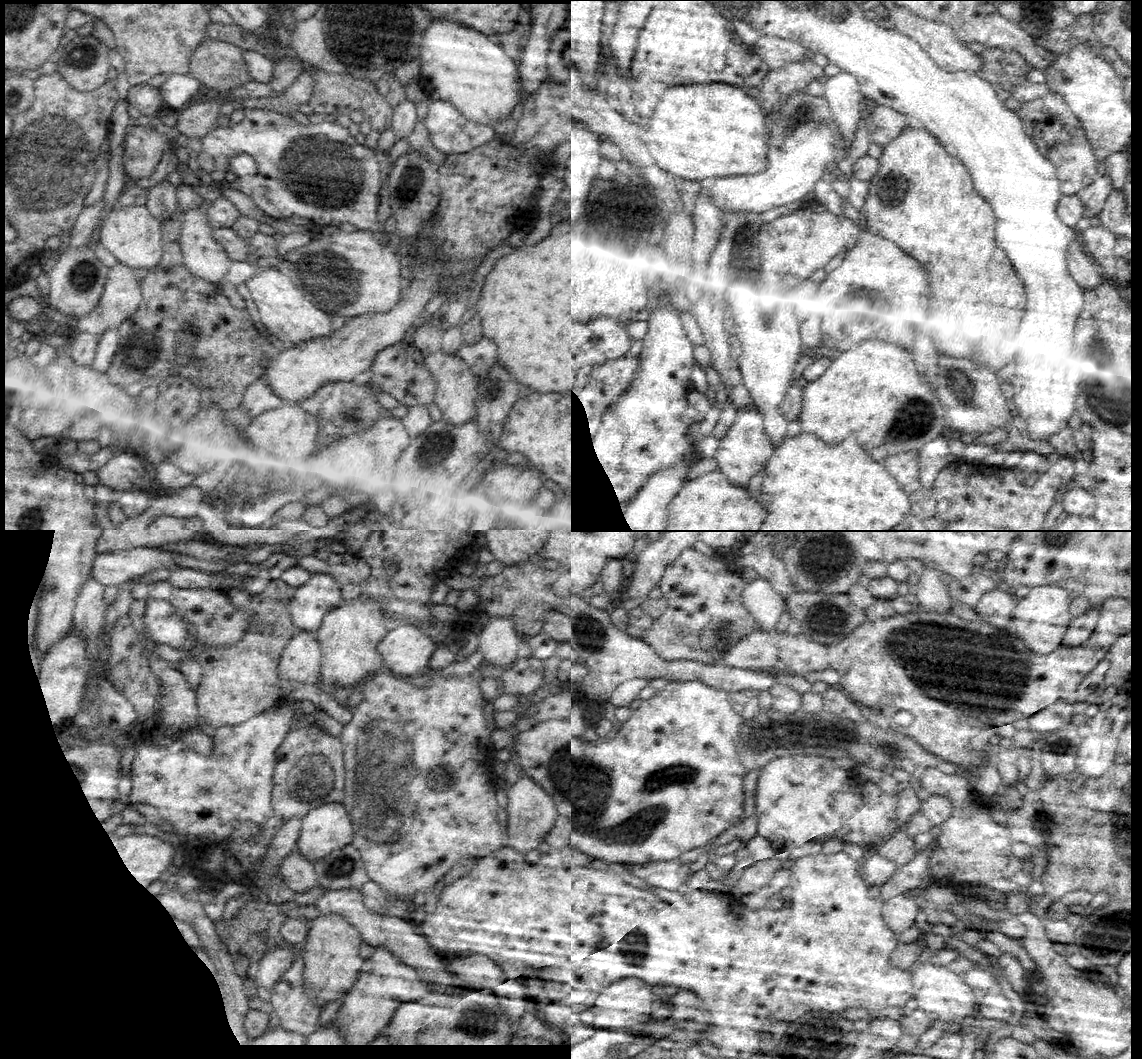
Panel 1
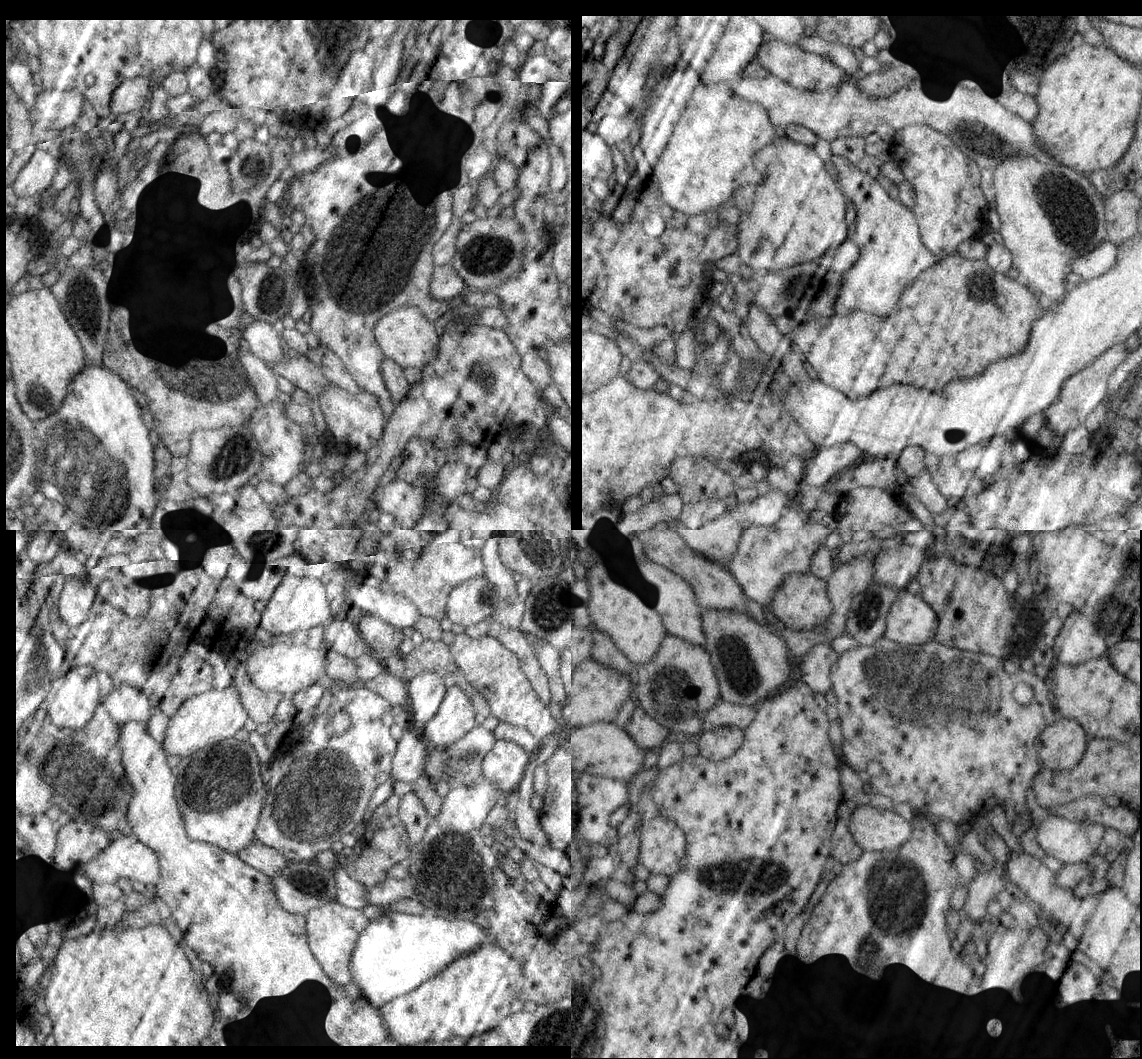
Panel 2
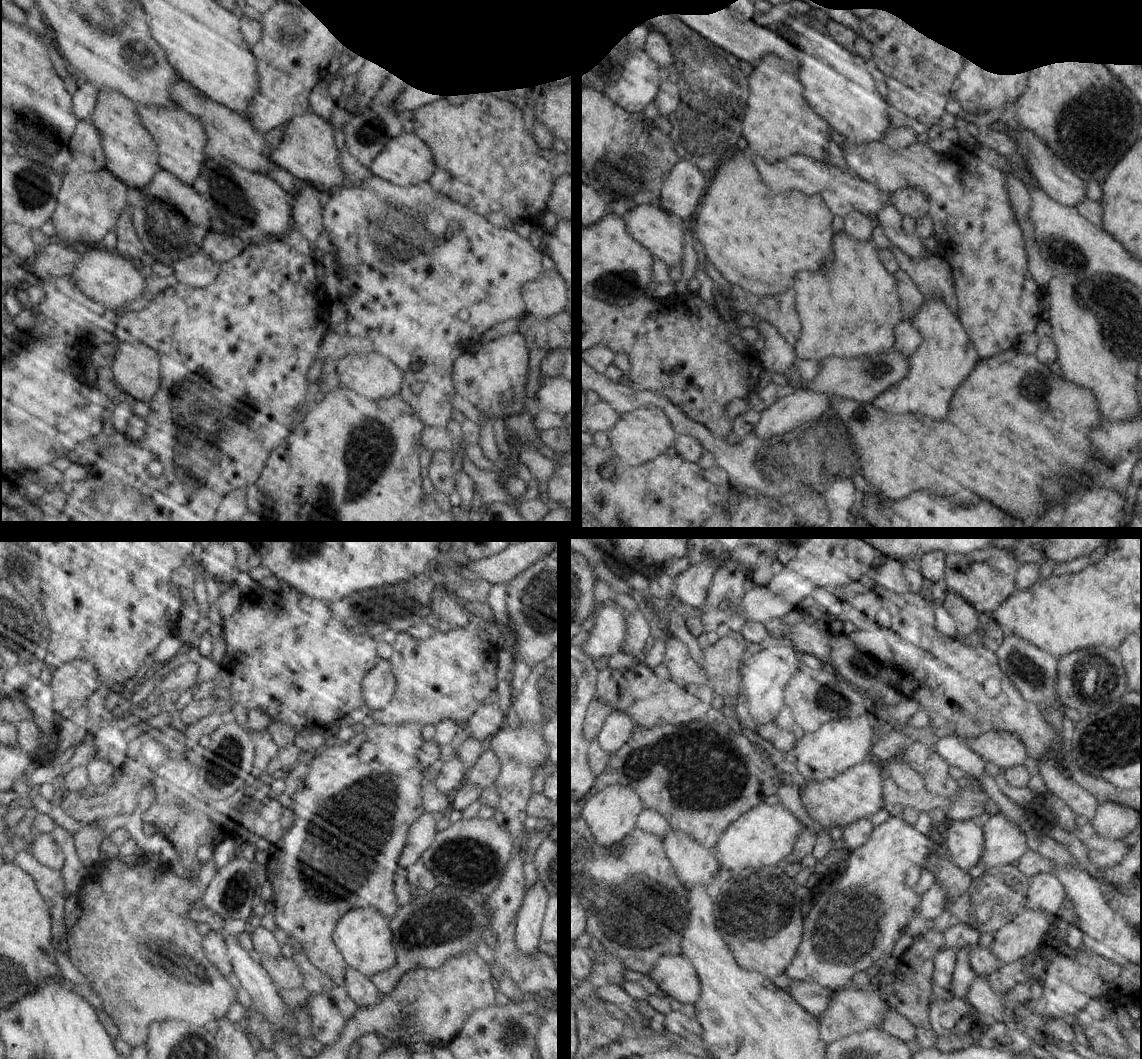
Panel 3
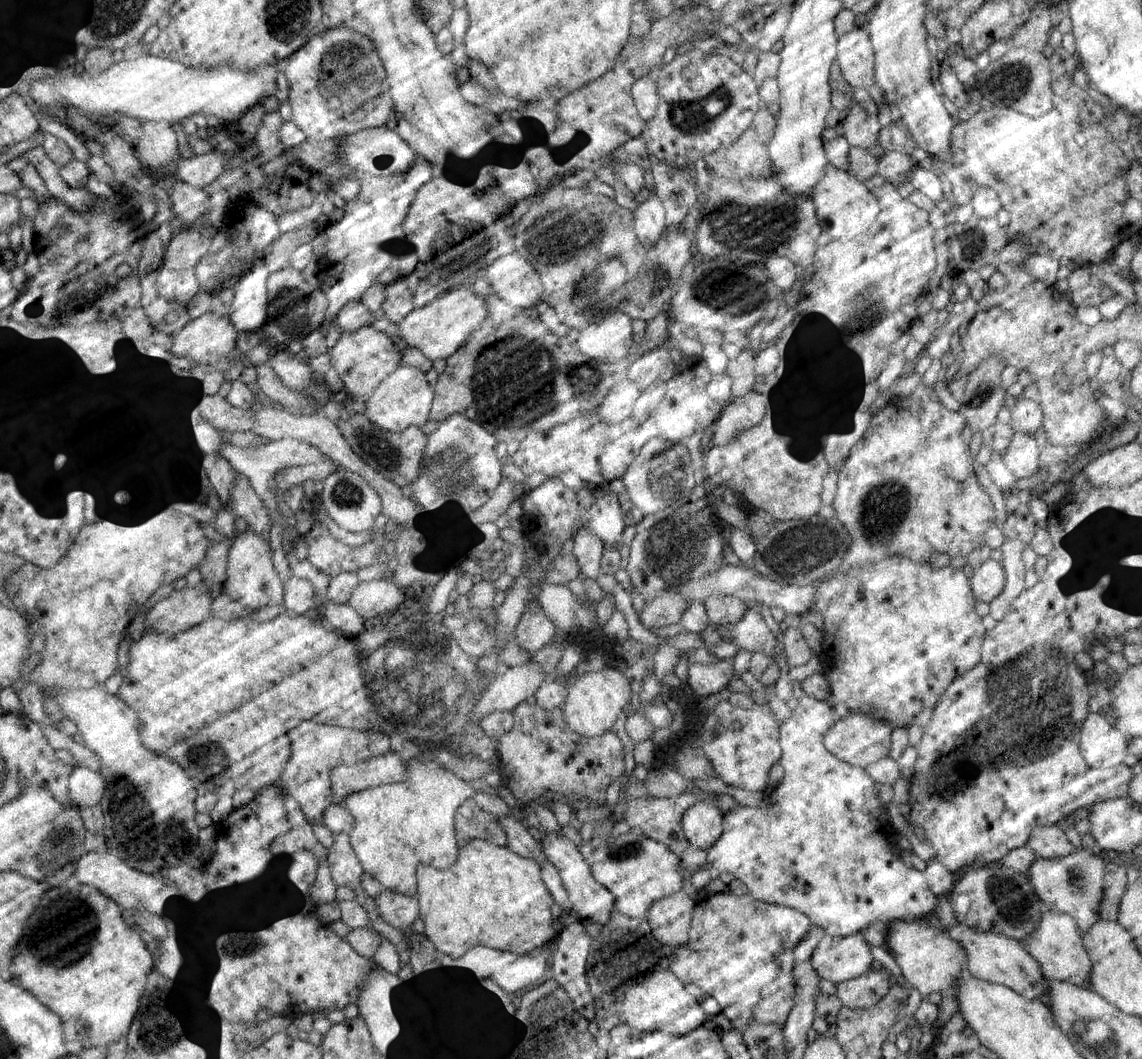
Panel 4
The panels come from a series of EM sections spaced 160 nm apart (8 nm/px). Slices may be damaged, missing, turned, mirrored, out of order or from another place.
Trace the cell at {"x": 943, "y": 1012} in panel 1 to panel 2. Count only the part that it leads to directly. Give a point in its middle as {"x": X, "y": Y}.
{"x": 55, "y": 110}

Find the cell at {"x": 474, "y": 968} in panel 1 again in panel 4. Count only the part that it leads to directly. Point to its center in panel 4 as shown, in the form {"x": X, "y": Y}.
{"x": 1045, "y": 841}

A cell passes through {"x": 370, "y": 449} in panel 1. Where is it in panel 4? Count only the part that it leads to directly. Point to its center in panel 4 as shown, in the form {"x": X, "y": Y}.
{"x": 650, "y": 224}

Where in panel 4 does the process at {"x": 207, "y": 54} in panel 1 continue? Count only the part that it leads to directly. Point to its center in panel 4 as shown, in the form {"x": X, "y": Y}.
{"x": 208, "y": 339}

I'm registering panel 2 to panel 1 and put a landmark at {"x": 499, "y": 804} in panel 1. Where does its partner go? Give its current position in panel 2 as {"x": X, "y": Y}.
{"x": 885, "y": 790}

